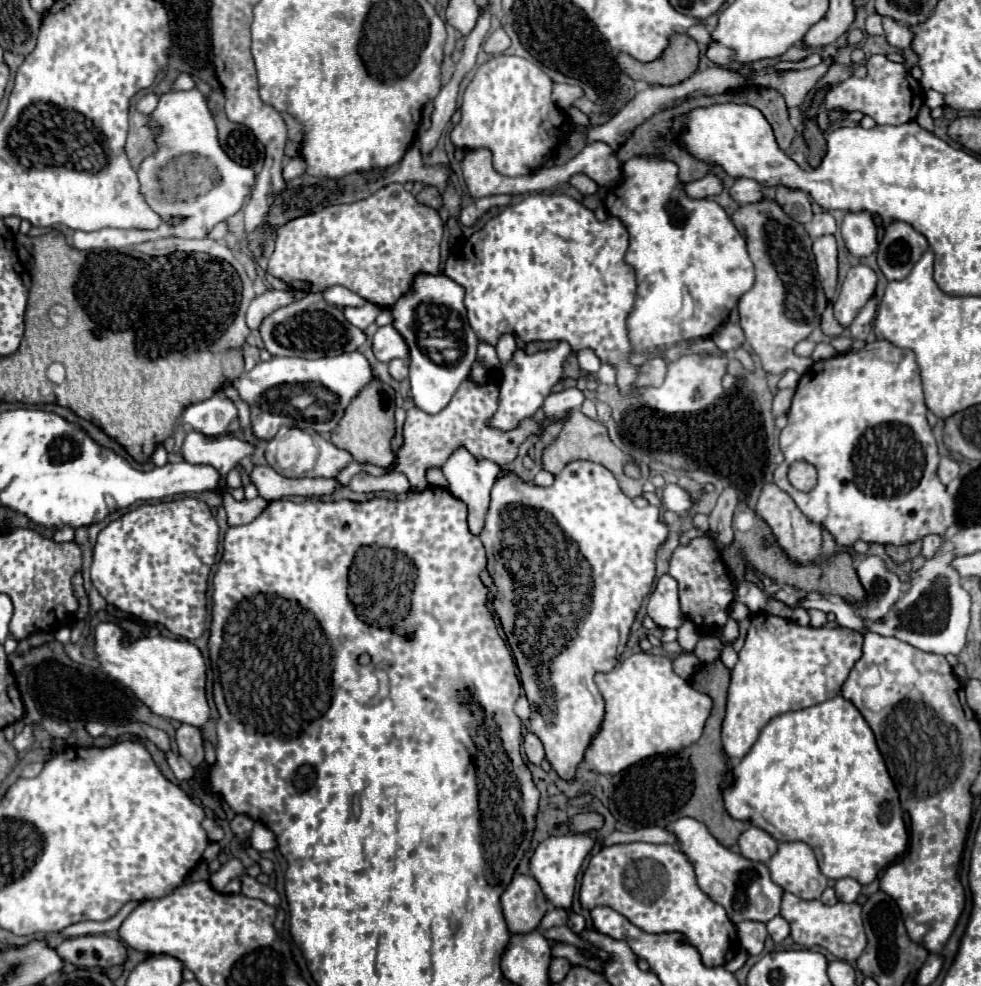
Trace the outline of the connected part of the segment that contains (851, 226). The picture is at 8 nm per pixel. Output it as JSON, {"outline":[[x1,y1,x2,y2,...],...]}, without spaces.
{"outline":[[865,210,861,212,845,212,841,234,845,240,845,248,857,256,869,256,877,250,877,228,873,222,873,216]]}

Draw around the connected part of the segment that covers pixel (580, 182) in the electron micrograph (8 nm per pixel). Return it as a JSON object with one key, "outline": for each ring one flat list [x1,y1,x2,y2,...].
{"outline":[[573,174,571,176,571,186,575,186,581,194,595,194,597,192,597,184,591,180,591,178,587,178,585,174]]}

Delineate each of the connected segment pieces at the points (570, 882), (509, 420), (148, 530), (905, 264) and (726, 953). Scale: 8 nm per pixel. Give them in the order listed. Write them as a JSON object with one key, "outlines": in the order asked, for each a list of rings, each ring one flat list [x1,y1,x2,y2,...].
{"outlines":[[[551,836,545,838,537,848,535,854,529,860,529,870,531,876,535,876,535,880,539,882,545,898,555,906,555,908,563,908,569,910,573,904,573,896,575,896,575,884,577,884,577,874,579,868,585,860,585,856,593,850,595,840,591,836]],[[559,342,551,350,527,354,523,348,517,348,511,362,501,368,499,380,499,408,489,418,489,426,499,430,513,430,525,418,533,418,535,412,543,406,545,398,551,394,551,388,563,378,563,362,569,356,571,346,567,342]],[[181,498,157,504,143,504,121,518,113,520,97,536,93,548,91,582,99,594,119,610,133,614,145,622,161,622,173,634,185,640,195,640,205,630,207,576,215,562,219,546,219,526,209,506,197,498]],[[891,220,877,250,877,262,887,280,903,280,919,256,929,248,927,238,911,224]],[[633,842,601,848,601,852,597,852,589,860,589,866,583,874,579,900,581,906,587,910,593,910,595,906,611,906,613,910,623,914,631,924,651,934,663,934,667,930,683,932,685,938,699,950,705,966,723,966,739,952,737,932,735,926,729,922,725,908,703,896,701,888,695,884,695,870,691,868,683,852,679,852,679,848,675,848,673,844]]]}

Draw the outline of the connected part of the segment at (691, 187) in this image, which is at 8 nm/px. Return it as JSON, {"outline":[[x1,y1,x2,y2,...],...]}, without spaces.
{"outline":[[705,176,701,180,683,184,683,190,687,192,689,198,707,198,721,192,721,182,717,176]]}

